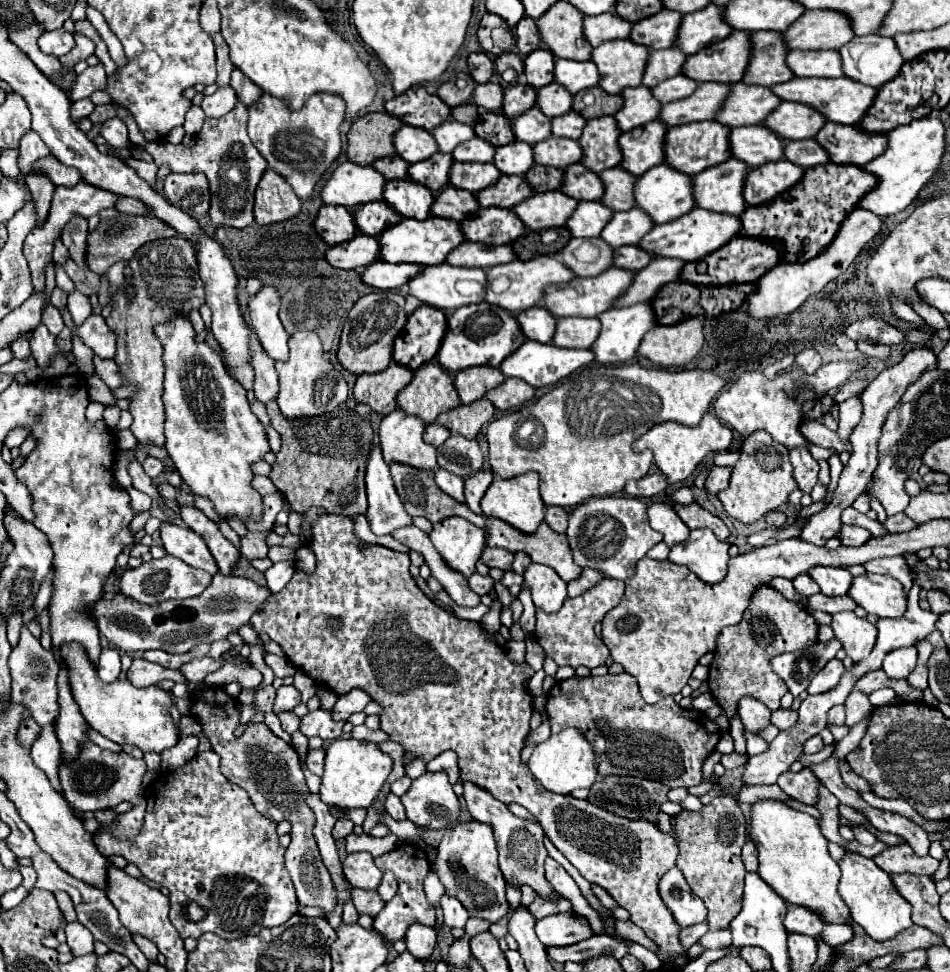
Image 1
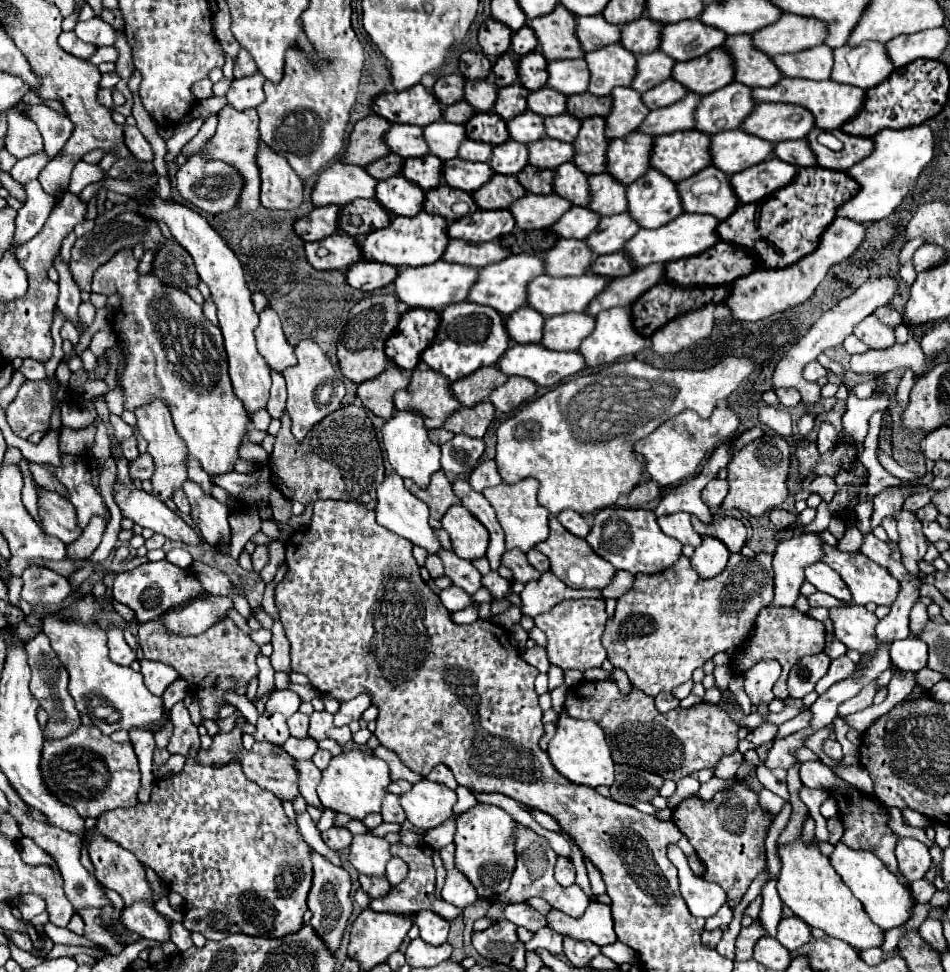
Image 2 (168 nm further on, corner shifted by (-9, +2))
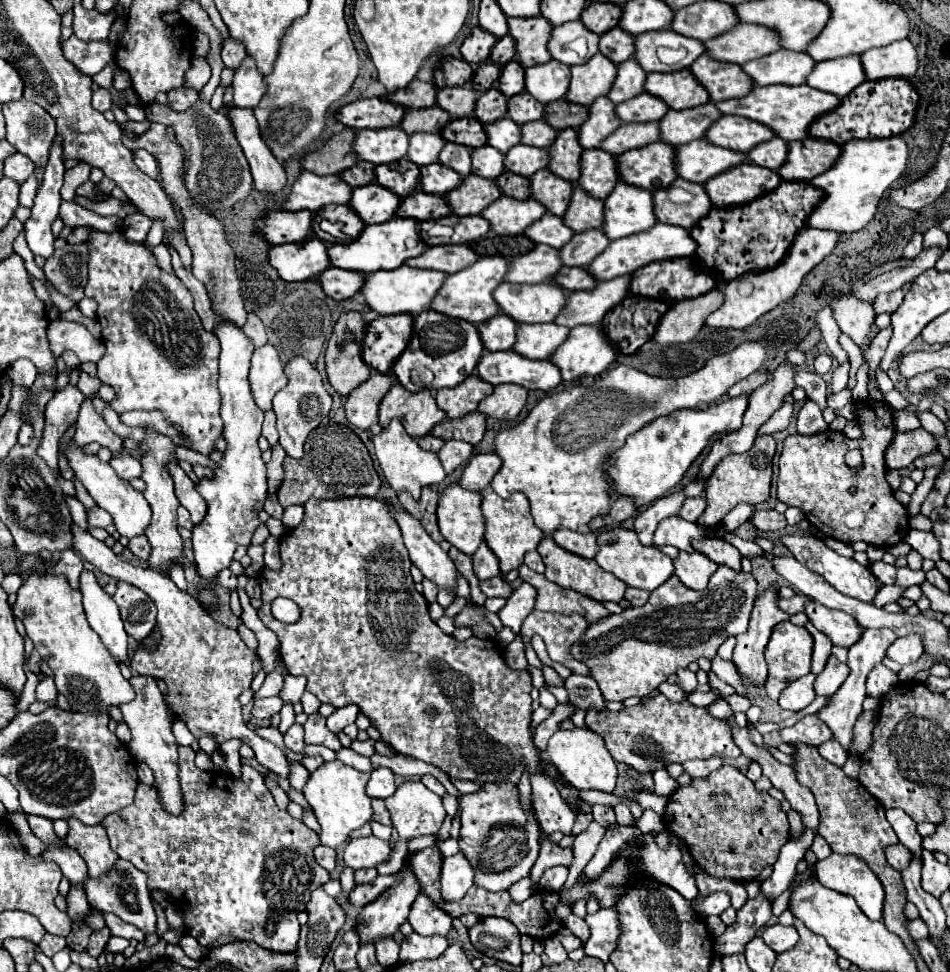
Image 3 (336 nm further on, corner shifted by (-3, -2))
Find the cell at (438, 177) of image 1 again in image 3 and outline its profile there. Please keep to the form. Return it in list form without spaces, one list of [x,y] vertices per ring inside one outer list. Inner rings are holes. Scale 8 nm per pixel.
[[[401,159],[391,165],[375,167],[375,177],[381,187],[393,191],[399,197],[407,197],[417,187],[419,167],[411,165],[411,161],[407,161],[407,159]]]

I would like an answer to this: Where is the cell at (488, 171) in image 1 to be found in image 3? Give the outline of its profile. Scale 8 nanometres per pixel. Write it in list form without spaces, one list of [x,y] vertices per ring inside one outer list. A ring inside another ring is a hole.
[[[437,163],[425,165],[419,171],[421,171],[419,173],[419,187],[421,187],[421,191],[433,193],[433,195],[449,193],[463,179],[453,169],[447,169],[445,165],[437,165]]]

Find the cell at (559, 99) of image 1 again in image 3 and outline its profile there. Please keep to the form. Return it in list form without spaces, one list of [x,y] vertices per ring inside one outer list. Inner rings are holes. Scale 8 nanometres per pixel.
[[[523,91],[523,93],[517,93],[515,97],[507,99],[507,115],[517,125],[523,125],[523,123],[541,119],[543,105],[539,101],[535,101],[527,91]]]

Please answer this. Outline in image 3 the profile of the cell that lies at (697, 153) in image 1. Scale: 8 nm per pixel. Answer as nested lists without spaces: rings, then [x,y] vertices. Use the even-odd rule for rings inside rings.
[[[651,143],[647,147],[631,149],[617,157],[619,181],[647,191],[667,189],[677,179],[673,147]]]

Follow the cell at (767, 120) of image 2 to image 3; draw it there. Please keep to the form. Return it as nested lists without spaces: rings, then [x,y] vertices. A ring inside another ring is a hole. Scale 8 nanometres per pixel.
[[[721,115],[711,123],[703,137],[717,147],[735,149],[739,153],[749,153],[755,145],[771,139],[763,125],[755,125],[755,121],[747,121],[745,117],[735,115]]]

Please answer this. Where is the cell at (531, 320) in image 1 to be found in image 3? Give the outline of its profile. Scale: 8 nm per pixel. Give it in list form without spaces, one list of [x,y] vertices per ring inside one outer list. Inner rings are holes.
[[[495,315],[477,325],[481,331],[481,341],[487,351],[507,351],[515,343],[515,329],[517,323],[511,317]]]

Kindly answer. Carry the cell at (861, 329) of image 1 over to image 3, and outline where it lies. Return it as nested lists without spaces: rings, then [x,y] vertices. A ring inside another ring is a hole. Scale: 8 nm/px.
[[[897,289],[893,293],[881,293],[881,295],[877,295],[873,307],[875,307],[877,315],[879,313],[893,313],[901,305],[901,301],[903,301],[903,291]]]

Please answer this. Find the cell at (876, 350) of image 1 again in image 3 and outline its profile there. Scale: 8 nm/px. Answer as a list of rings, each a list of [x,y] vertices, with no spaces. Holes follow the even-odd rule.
[[[843,293],[831,301],[831,309],[839,329],[857,341],[857,345],[863,345],[875,319],[873,305],[857,299],[853,293]]]

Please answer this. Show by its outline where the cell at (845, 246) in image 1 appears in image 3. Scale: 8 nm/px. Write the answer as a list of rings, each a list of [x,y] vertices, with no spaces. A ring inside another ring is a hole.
[[[811,227],[801,229],[795,235],[795,241],[793,241],[793,245],[791,245],[791,249],[785,255],[781,265],[777,265],[775,269],[759,271],[759,273],[751,271],[751,273],[745,273],[743,277],[737,277],[731,283],[727,283],[725,285],[723,307],[713,311],[705,319],[705,325],[725,327],[725,329],[745,329],[745,327],[749,327],[763,313],[767,313],[767,311],[775,309],[779,303],[791,299],[795,295],[795,291],[799,289],[803,277],[833,251],[833,247],[837,245],[837,239],[839,239],[839,233],[835,233],[835,231],[819,231],[819,229],[811,229]]]

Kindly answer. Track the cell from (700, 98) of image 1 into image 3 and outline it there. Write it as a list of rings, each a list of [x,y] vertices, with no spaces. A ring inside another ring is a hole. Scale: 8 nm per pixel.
[[[627,123],[627,125],[619,125],[609,137],[605,137],[599,143],[599,149],[611,153],[611,155],[621,155],[629,149],[639,149],[645,147],[649,143],[659,141],[659,133],[655,129],[655,123]]]

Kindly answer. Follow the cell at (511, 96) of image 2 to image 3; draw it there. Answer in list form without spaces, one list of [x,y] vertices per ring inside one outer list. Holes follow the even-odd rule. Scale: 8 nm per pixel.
[[[489,89],[477,97],[475,119],[479,123],[485,125],[485,123],[497,121],[505,115],[507,115],[507,97],[503,97],[503,93],[499,93],[499,89]]]

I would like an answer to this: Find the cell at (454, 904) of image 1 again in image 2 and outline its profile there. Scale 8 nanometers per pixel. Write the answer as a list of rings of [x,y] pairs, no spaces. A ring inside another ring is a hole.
[[[453,869],[447,875],[447,881],[445,881],[445,887],[443,887],[441,895],[447,903],[459,907],[461,911],[465,911],[467,907],[471,907],[477,901],[477,893],[475,893],[473,885],[469,885],[465,875],[459,873],[457,869]]]

